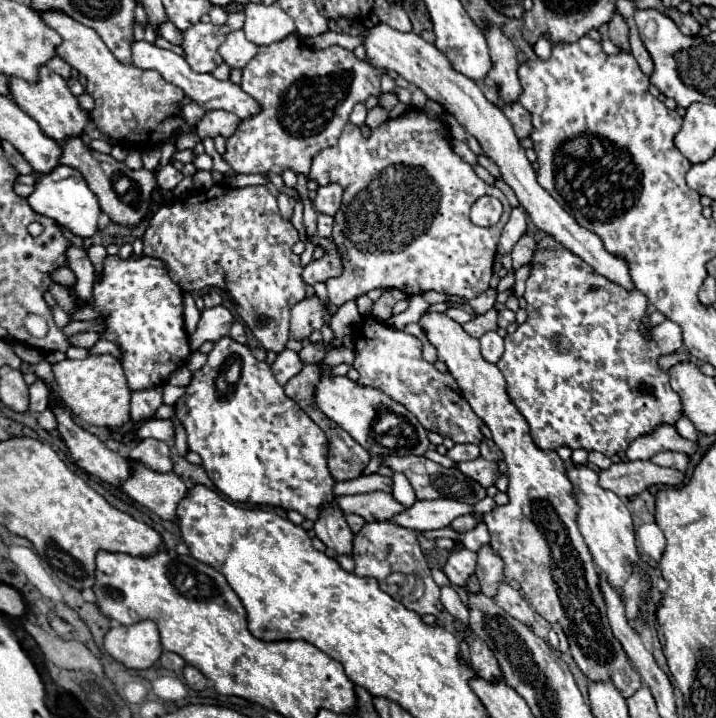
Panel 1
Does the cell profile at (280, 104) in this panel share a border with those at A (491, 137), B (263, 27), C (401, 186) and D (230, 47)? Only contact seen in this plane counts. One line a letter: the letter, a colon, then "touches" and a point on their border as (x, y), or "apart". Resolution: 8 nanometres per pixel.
A: touches (376, 64)
B: touches (277, 41)
C: touches (326, 147)
D: touches (252, 58)

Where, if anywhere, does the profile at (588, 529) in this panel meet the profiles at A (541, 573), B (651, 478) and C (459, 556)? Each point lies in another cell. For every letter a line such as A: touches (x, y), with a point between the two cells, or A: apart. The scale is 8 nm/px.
A: touches (576, 520)
B: touches (609, 489)
C: apart

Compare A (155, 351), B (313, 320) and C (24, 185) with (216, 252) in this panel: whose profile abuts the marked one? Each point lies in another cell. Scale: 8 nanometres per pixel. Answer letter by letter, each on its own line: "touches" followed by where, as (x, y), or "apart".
A: touches (167, 271)
B: touches (289, 315)
C: apart

